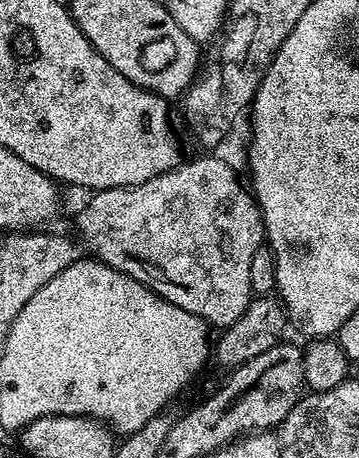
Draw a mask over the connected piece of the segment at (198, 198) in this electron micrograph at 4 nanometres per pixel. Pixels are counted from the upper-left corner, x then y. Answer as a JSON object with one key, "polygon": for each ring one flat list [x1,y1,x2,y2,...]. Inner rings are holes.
{"polygon":[[206,153,203,159,194,159,183,162,174,168,173,171,165,171,148,181,144,181,135,187,113,187,103,191,93,192,89,197,90,200,83,205,75,217,74,223,78,226,78,235,82,238,82,243,87,247,89,254,93,258,109,263,111,267,118,271,125,271,127,275,132,276,136,281,146,284,150,290,156,292,161,299,166,299,172,305,200,317,211,328,225,329,231,327,248,309,252,292,249,283,249,269,251,268,252,255,258,246,264,243,264,232,262,230,262,217,259,214,258,200,254,198,251,188,245,182,238,180,238,175,222,159,213,159,213,154]]}

